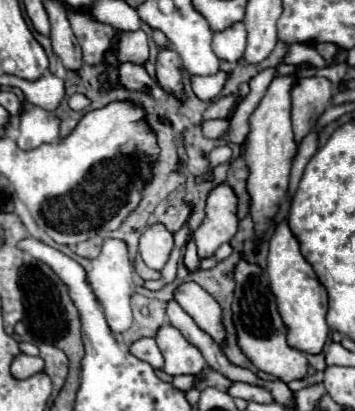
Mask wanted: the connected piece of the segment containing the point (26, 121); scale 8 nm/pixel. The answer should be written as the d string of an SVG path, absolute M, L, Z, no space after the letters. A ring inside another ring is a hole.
M27 103L27 111L21 117L21 127L19 127L19 137L17 145L25 151L37 149L43 143L51 143L59 137L59 119L31 103Z

